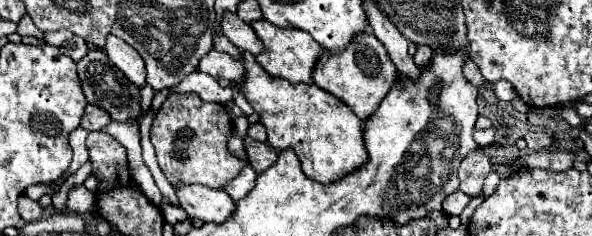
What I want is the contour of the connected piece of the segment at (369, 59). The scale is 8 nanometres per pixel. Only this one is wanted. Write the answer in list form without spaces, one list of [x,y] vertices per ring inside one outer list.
[[[362,33],[344,51],[326,49],[324,57],[320,57],[320,63],[316,63],[314,69],[314,83],[346,103],[362,121],[370,119],[378,111],[380,101],[390,93],[396,81],[396,67],[388,57],[388,51],[372,33]]]

